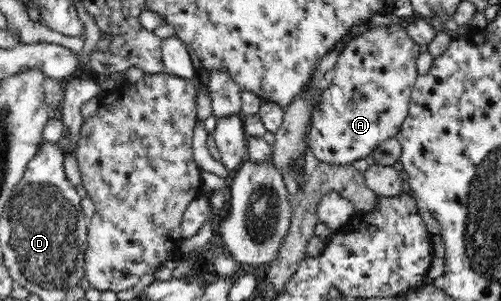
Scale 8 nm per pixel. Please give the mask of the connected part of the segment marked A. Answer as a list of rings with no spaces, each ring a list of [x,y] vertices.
[[[399,22],[391,26],[367,28],[362,34],[346,43],[340,52],[334,69],[331,86],[322,90],[311,114],[307,131],[310,152],[324,164],[352,164],[366,158],[379,144],[398,136],[404,119],[409,115],[411,94],[416,82],[416,59],[420,55],[420,45],[410,38]]]

